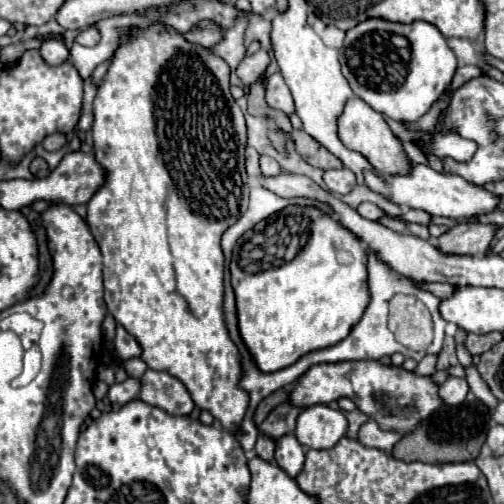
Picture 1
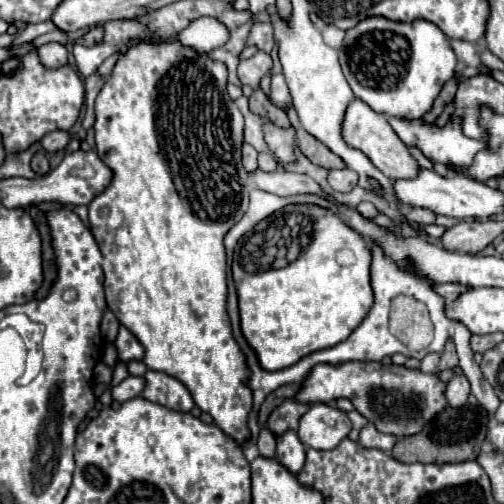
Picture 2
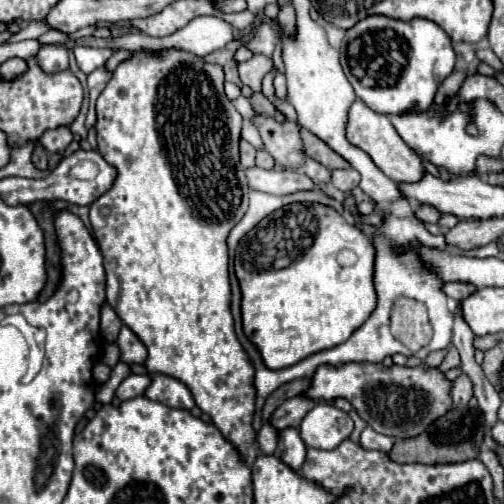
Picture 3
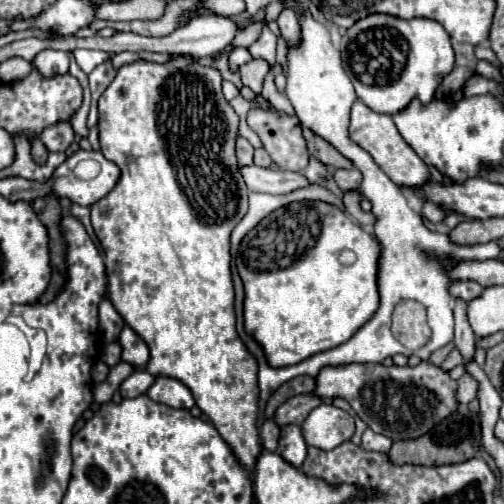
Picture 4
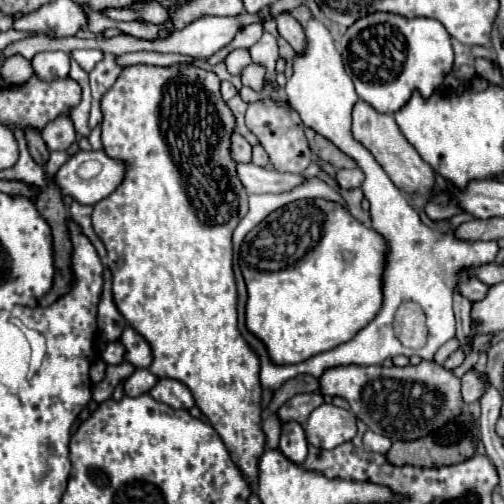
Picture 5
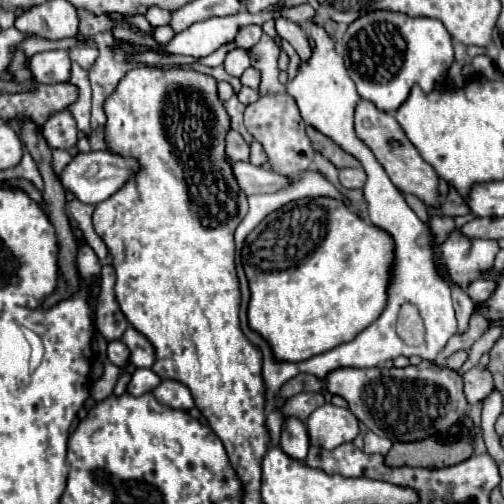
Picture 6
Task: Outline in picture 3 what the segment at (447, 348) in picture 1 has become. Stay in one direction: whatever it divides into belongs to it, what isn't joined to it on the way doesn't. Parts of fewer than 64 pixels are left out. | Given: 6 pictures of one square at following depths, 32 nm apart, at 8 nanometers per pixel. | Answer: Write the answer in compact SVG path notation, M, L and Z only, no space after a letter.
M450 346L448 348L448 354L446 354L446 358L444 358L444 362L438 366L442 372L446 372L446 370L450 370L450 368L456 368L460 364L460 356L458 356L458 350L454 348L454 346Z

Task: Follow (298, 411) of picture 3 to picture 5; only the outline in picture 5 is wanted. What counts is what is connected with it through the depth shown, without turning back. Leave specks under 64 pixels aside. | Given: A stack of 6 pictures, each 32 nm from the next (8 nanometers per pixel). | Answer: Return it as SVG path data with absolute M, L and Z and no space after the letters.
M314 392L314 394L296 394L294 398L290 398L290 402L286 402L280 410L278 410L278 416L282 422L288 422L288 420L296 420L300 424L304 424L310 416L310 412L314 408L318 408L320 404L324 404L324 398L322 394Z

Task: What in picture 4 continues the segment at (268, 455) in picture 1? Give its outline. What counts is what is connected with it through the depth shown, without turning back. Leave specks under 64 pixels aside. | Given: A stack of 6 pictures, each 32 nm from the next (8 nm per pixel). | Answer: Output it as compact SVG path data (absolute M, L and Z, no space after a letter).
M266 418L264 420L264 424L260 428L260 434L262 434L264 450L274 452L276 446L278 446L278 436L280 436L280 426L274 422L274 418Z

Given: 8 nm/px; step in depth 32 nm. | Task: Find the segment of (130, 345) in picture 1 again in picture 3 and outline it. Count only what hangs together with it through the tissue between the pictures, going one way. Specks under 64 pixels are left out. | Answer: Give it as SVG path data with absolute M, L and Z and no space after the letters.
M122 326L116 344L120 346L120 360L122 362L126 362L126 364L144 364L146 362L148 350L142 344L142 340L128 326Z

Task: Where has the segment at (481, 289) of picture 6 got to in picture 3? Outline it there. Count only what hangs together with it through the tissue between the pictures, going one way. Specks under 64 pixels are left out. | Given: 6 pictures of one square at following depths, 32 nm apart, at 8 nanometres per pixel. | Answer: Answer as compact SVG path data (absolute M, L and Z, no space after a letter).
M448 282L448 284L444 286L444 292L446 292L448 298L452 298L454 302L472 296L476 290L478 290L478 288L476 288L474 284L468 284L468 282Z

